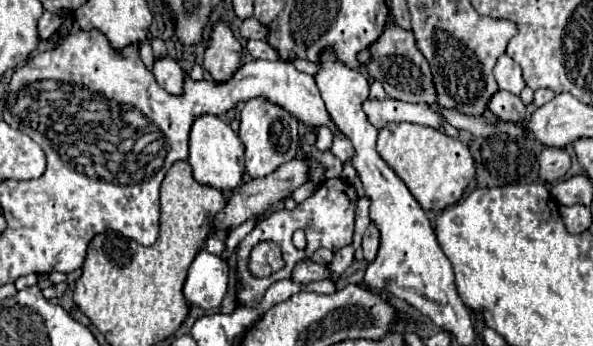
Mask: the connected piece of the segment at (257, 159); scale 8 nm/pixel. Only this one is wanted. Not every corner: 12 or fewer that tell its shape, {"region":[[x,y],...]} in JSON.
{"region":[[258,97],[240,111],[244,169],[270,175],[296,157],[298,125]]}

